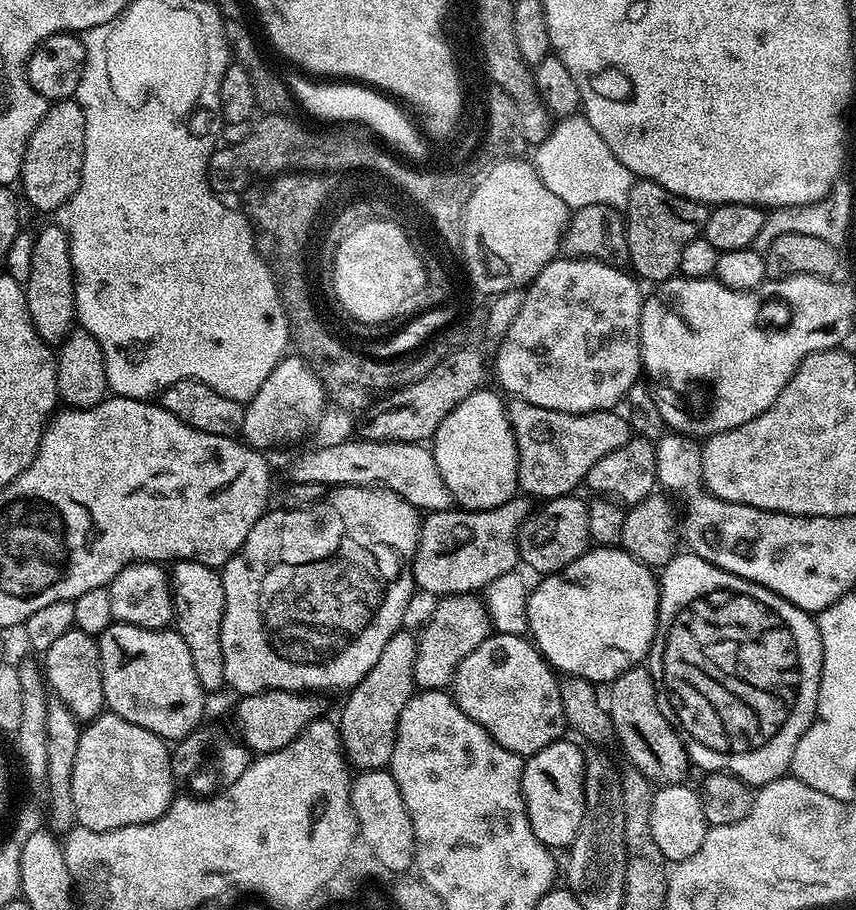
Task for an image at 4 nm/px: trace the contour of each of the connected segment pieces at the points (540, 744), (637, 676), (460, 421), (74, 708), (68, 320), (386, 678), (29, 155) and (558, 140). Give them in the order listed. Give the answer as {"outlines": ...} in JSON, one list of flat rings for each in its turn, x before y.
{"outlines":[[[502,632,489,634,478,647,470,650,470,654,466,654,466,658,462,658,456,667,456,677,452,680,450,692,456,705,474,722,478,722,478,726,482,726,482,730,486,730,494,742,519,756,532,756,565,735,566,721,562,710,560,680,540,649,523,635]],[[637,666,626,670,611,681,609,688,612,689,608,692,608,700,606,696,606,711,610,728,613,733,616,731,616,740,620,743,621,750,628,755,629,762,636,767,633,769,656,786,681,783,688,772,685,741,674,727,673,721,664,717,664,712,656,701,658,690,654,686,654,678,648,673,647,667]],[[481,390,458,402,442,418,430,441,432,456,438,462,453,501,464,510,481,512,502,506,517,495,520,486,516,435,508,420,505,401,500,401,501,393,496,392]],[[73,626,51,644,50,650,42,654,42,664,47,685,57,699,68,705,77,720,91,722,105,711,100,645,97,637,86,634,80,628]],[[48,224,36,236,32,244,32,257,28,260,28,284,23,285,24,297,28,313,32,319,34,330,50,346,59,346,71,334,76,319,76,273,72,271,72,247,68,241,68,233,63,227]],[[407,630,394,633,389,640,384,641,382,654,378,654,378,662,372,664,371,670,351,689,348,701,340,712,338,727,340,730,340,741,344,744,344,751,357,769,371,770,373,768,387,769,393,763,398,751,398,735,396,731,400,728,400,715,408,704,408,699,414,693,414,658,416,657,417,637,412,636]],[[75,99,53,101,31,135,20,171,20,187,38,210,50,212,65,207,81,182,85,148,85,114]],[[581,115,571,116,559,121,550,135,535,145,534,163,536,172,542,178,550,194,558,194,570,210,595,204,609,204,611,208,623,209,628,203,628,195,634,183,634,177,618,158,602,142,602,134,590,126,590,122]]]}

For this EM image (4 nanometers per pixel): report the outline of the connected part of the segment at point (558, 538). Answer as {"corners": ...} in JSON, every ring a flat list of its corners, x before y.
{"corners":[[569,494,556,497,543,503,538,513,531,513,524,521,517,536,517,548,522,564,538,572,540,576,552,575,560,572,576,561,591,545,589,534,589,510,585,501,578,499,577,495]]}

